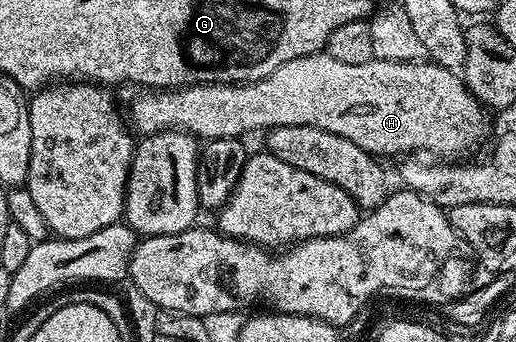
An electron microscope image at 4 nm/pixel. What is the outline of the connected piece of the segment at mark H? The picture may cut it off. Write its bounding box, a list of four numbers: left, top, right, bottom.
[128,52,487,160]

